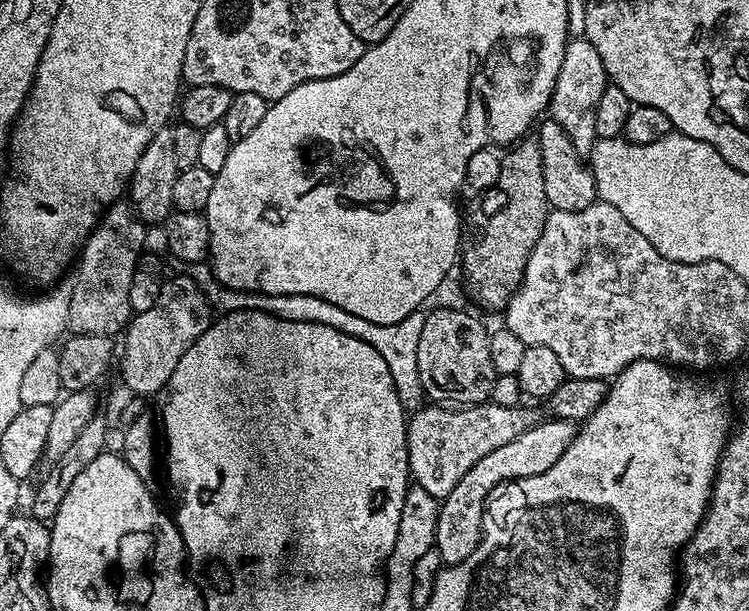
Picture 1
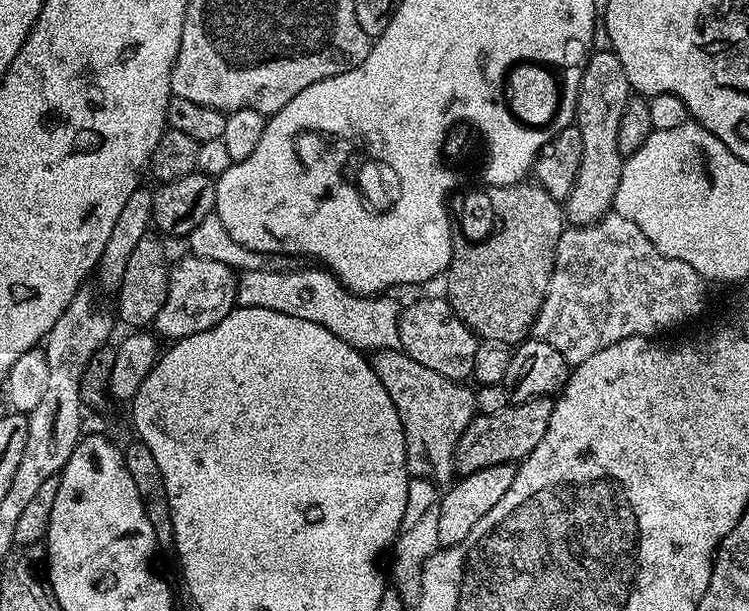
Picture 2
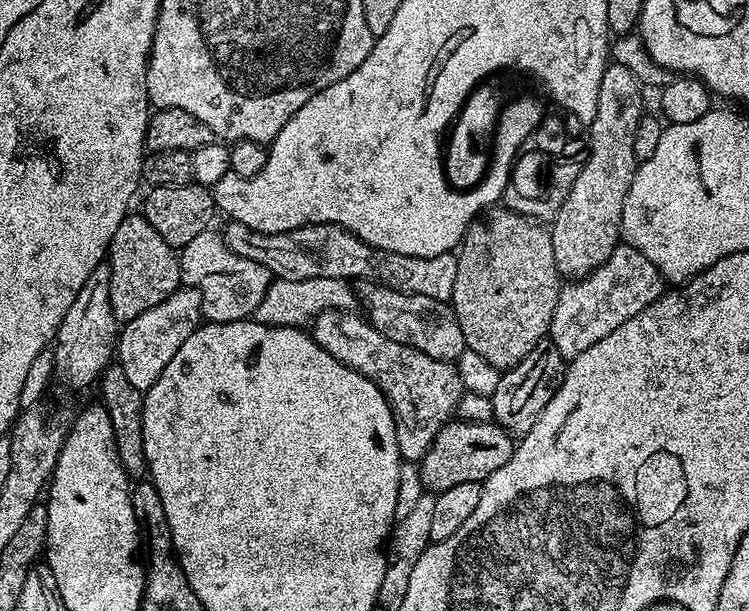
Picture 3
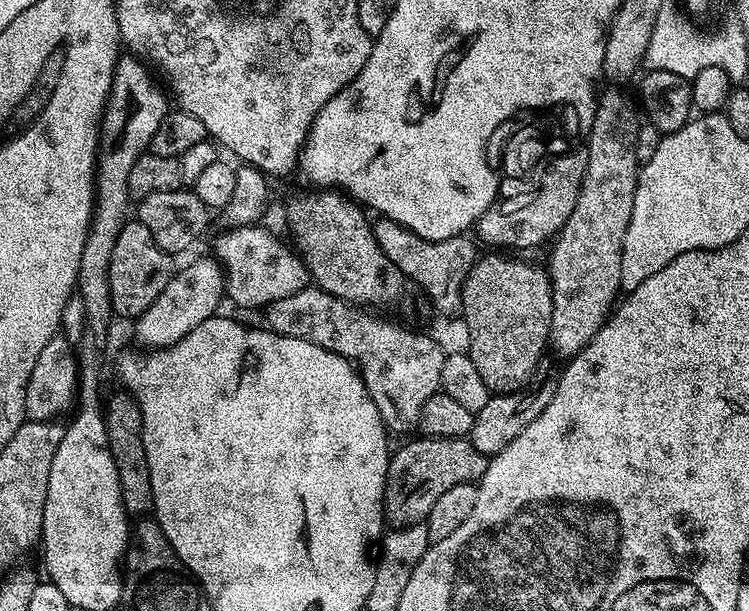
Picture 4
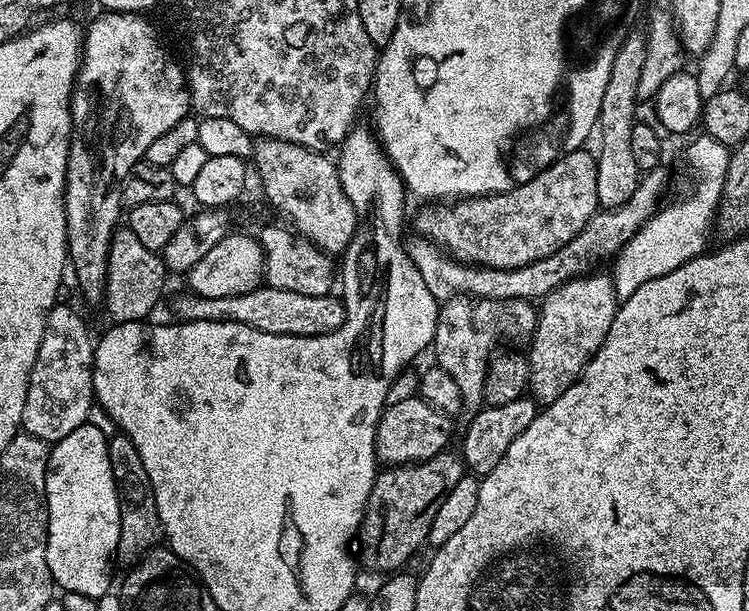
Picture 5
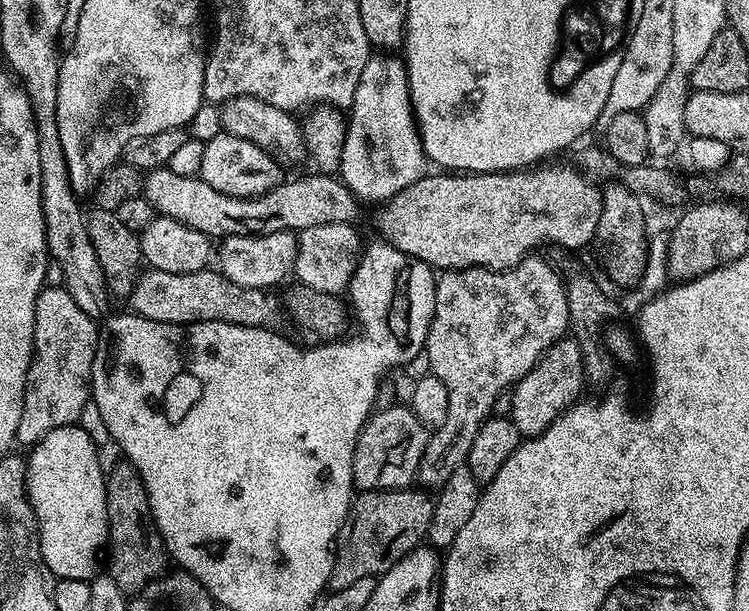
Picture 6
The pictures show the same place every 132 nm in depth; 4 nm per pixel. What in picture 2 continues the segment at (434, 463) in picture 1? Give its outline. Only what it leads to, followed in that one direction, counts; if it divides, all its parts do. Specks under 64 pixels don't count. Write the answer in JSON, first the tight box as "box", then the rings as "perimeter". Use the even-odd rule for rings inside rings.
{"box":[371,348,478,486],"perimeter":[[[388,348],[385,352],[375,353],[371,357],[371,362],[374,374],[378,374],[382,386],[386,386],[386,394],[390,394],[390,402],[394,402],[394,406],[398,410],[398,418],[404,427],[406,462],[409,473],[418,479],[430,480],[437,486],[447,485],[456,472],[458,442],[466,428],[478,415],[475,391],[471,387],[468,389],[467,383],[451,380],[442,374],[434,374],[434,370],[422,366],[422,362],[414,362],[414,358],[410,358],[402,350]]]}

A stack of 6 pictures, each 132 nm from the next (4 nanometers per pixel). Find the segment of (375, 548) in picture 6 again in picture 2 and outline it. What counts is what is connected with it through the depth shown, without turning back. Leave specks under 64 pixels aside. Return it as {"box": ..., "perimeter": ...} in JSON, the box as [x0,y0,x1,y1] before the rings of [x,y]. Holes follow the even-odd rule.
{"box":[456,396,553,476],"perimeter":[[[538,396],[534,400],[509,403],[502,414],[478,414],[466,428],[456,447],[456,472],[460,476],[469,476],[471,472],[483,468],[525,460],[546,435],[552,405],[553,401],[549,397]]]}

